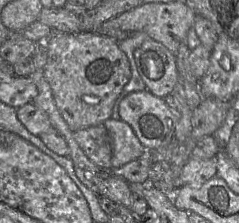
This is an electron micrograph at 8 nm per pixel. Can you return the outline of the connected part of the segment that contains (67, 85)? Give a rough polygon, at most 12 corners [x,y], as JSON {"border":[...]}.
{"border":[[53,32],[43,74],[75,132],[103,125],[131,77],[118,41]]}

